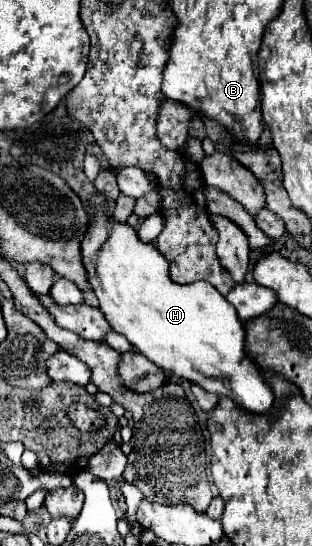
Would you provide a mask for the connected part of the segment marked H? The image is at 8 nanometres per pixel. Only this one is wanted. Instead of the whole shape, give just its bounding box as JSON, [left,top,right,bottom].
[82,208,272,412]

